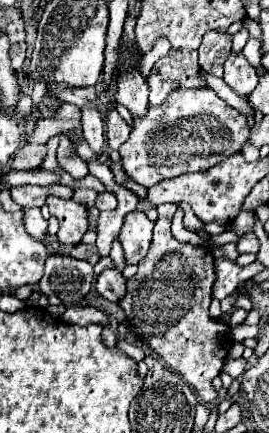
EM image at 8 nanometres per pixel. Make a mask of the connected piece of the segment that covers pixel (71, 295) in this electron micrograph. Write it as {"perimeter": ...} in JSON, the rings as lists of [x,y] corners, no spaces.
{"perimeter":[[[52,255],[46,261],[46,271],[38,287],[44,295],[56,295],[62,299],[62,303],[74,305],[88,295],[92,281],[94,267],[90,263],[72,257]]]}

